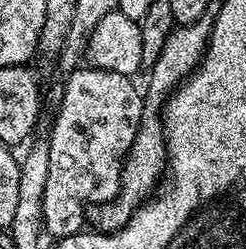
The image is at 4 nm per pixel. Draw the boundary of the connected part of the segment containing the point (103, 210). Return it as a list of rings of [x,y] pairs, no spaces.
[[[204,18],[193,22],[192,24],[181,24],[175,26],[165,42],[164,49],[161,50],[160,57],[157,58],[154,65],[149,68],[151,77],[147,80],[147,88],[145,87],[145,95],[143,98],[143,117],[141,118],[141,126],[137,130],[137,138],[133,138],[131,149],[127,155],[127,160],[123,164],[123,173],[121,174],[121,186],[119,192],[109,202],[94,205],[89,212],[89,220],[96,232],[120,232],[122,228],[126,228],[127,223],[131,221],[131,217],[141,207],[141,205],[156,191],[157,185],[160,183],[159,175],[165,172],[165,133],[163,131],[163,122],[161,119],[161,109],[166,105],[169,97],[174,93],[175,89],[191,75],[199,66],[199,61],[203,59],[203,55],[207,53],[207,44],[211,40],[212,21]]]

